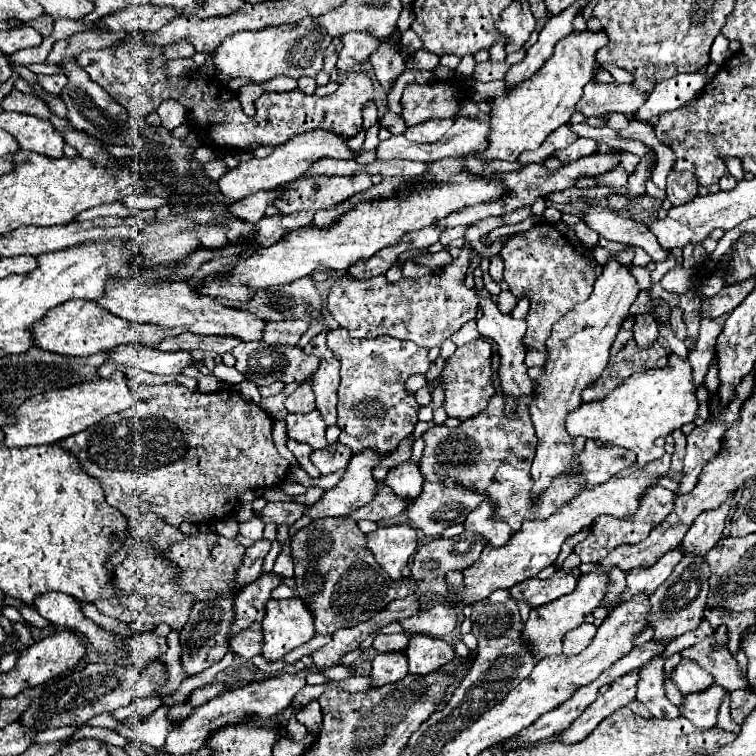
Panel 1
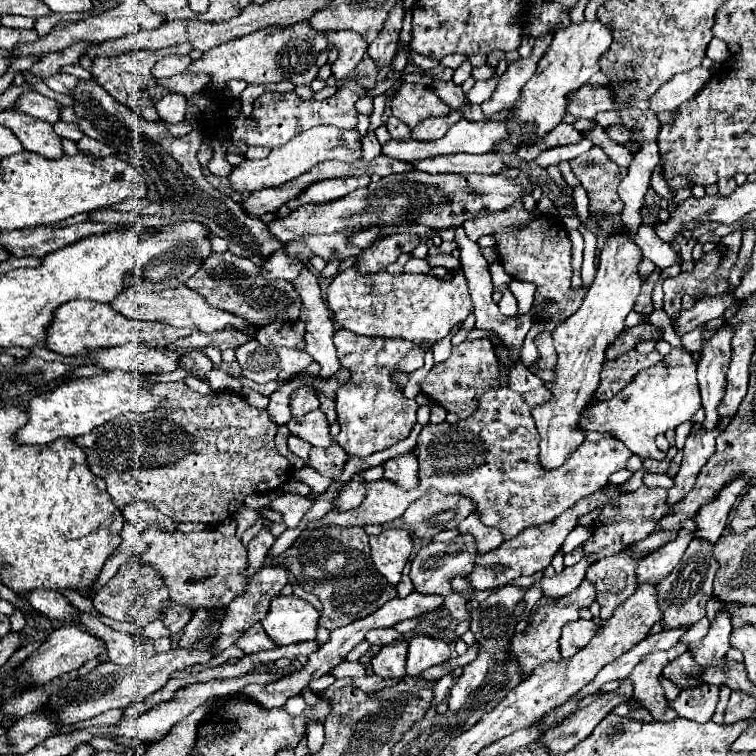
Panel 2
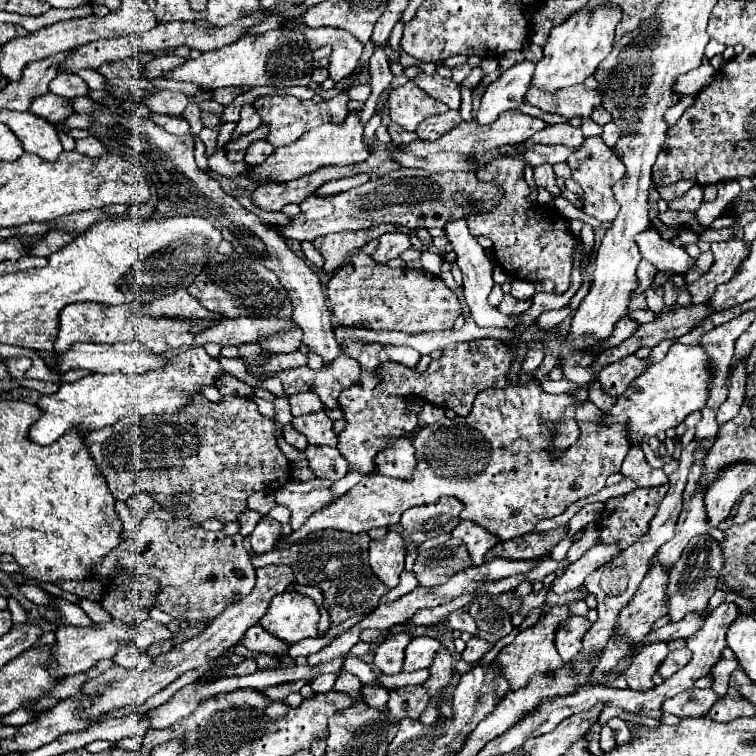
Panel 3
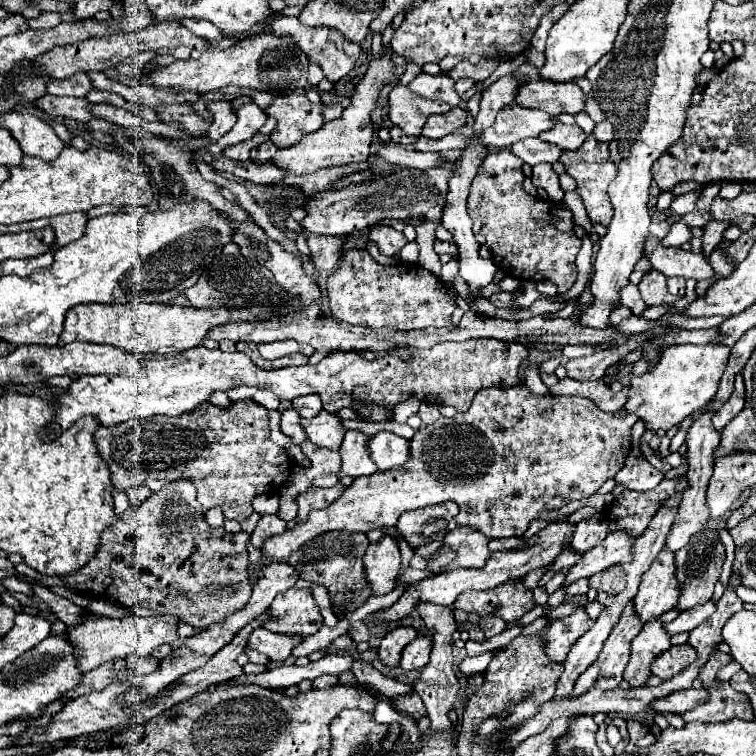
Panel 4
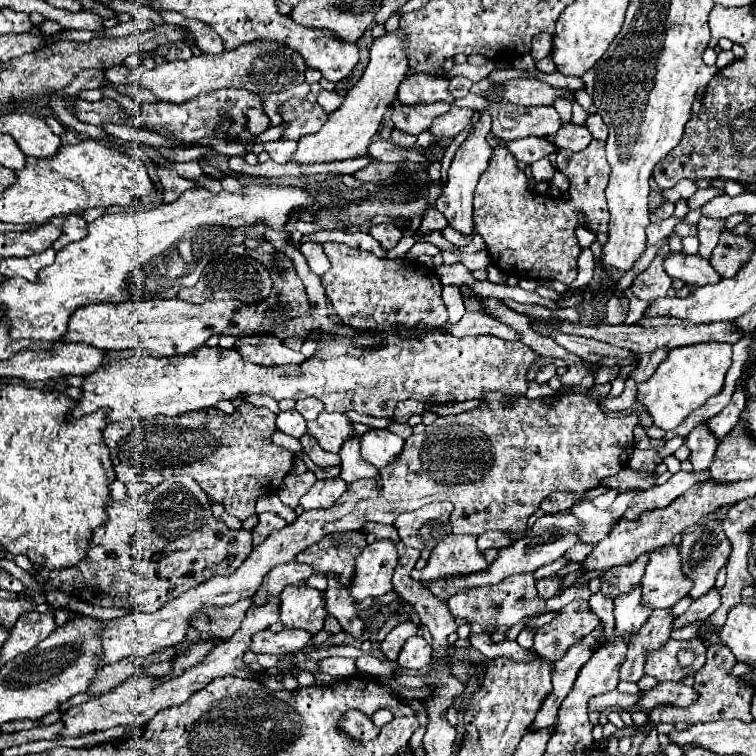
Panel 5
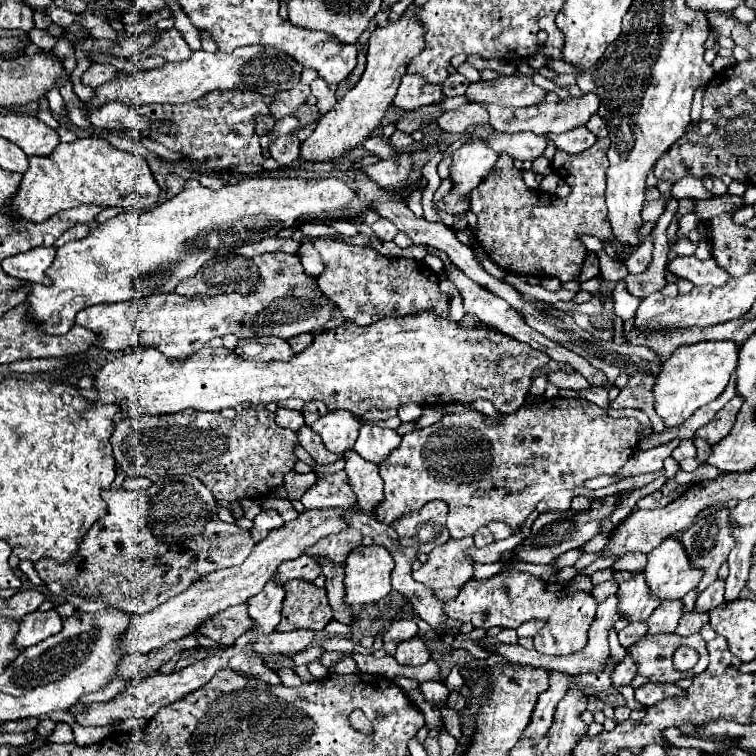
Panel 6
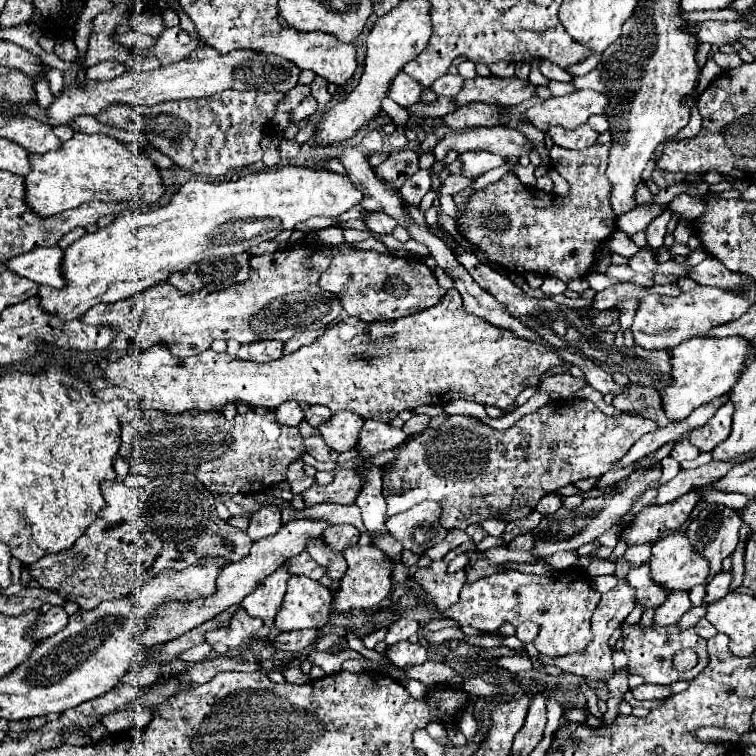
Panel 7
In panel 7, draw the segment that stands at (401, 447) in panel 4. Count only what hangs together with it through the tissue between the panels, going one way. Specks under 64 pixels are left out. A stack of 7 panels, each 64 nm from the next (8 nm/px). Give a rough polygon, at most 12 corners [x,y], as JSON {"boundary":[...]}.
{"boundary":[[366,420],[356,442],[364,458],[396,448],[406,440],[400,428]]}

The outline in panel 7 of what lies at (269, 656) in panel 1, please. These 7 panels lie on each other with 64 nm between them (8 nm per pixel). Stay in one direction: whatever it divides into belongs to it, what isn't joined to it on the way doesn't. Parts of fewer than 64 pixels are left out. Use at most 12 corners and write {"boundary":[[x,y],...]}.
{"boundary":[[292,576],[276,616],[280,632],[324,628],[332,592]]}

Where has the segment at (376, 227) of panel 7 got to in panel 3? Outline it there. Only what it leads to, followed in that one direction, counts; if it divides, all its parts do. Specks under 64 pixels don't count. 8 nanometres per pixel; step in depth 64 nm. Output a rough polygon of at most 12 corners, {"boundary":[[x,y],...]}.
{"boundary":[[382,234],[372,258],[378,264],[398,258],[412,246],[408,234]]}

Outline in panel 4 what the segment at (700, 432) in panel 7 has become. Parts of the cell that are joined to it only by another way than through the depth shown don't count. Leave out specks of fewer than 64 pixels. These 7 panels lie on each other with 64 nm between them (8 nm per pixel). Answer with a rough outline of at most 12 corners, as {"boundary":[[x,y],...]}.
{"boundary":[[744,378],[736,386],[728,402],[712,416],[716,430],[724,428],[744,408]]}

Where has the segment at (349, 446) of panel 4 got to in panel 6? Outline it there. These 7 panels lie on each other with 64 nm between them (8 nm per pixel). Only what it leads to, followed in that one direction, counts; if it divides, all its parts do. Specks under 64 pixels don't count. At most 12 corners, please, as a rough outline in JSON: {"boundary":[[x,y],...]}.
{"boundary":[[346,450],[344,472],[366,514],[382,500],[378,466]]}

